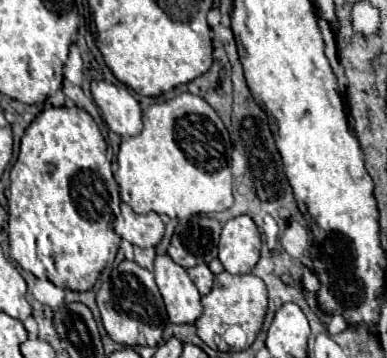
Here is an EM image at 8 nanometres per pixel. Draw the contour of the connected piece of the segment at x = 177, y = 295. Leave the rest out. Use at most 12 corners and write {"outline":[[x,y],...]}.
{"outline":[[156,257],[170,323],[200,317],[200,293],[180,265]]}

